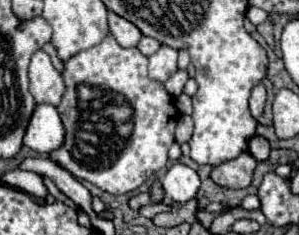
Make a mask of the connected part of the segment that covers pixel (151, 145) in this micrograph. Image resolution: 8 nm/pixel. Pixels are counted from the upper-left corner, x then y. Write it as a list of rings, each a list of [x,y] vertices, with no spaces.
[[[107,35],[99,45],[63,63],[63,81],[65,95],[57,111],[65,125],[65,141],[57,153],[49,153],[59,167],[107,193],[125,195],[167,165],[177,109],[163,83],[147,77],[147,57],[139,49],[125,49]]]

